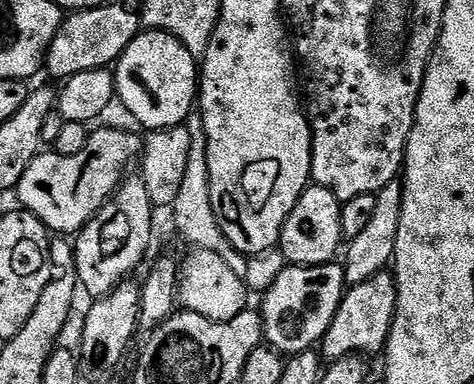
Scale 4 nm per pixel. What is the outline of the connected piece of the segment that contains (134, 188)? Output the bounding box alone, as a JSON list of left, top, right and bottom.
[73,177,155,299]

